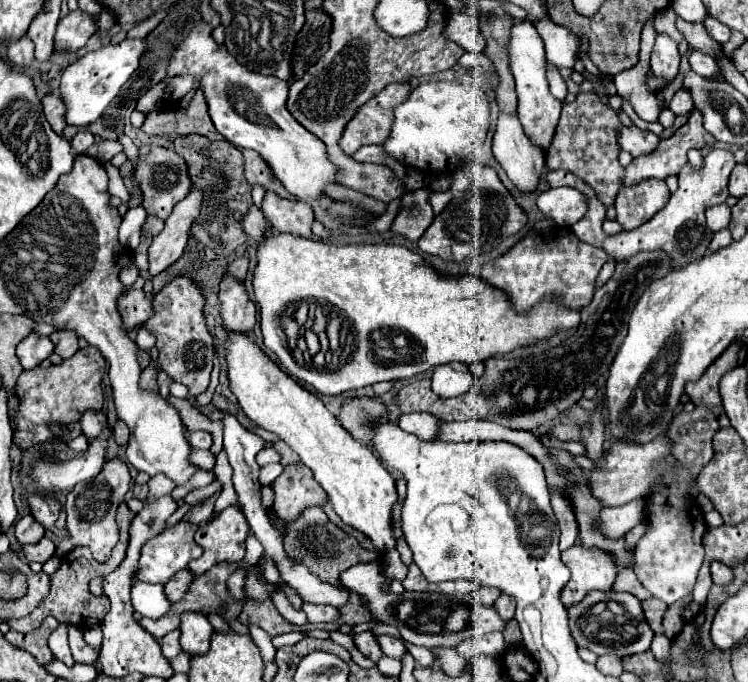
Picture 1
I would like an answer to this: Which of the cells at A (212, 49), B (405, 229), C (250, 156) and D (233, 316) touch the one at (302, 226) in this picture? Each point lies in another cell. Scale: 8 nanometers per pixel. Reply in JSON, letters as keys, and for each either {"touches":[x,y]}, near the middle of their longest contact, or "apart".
{"A":{"touches":[300,199]},"B":"apart","C":{"touches":[278,194]},"D":"apart"}

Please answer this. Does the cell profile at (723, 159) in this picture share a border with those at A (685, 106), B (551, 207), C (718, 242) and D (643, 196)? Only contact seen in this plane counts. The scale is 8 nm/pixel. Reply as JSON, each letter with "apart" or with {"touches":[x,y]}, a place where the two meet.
{"A":"apart","B":{"touches":[580,192]},"C":{"touches":[709,242]},"D":{"touches":[649,218]}}

